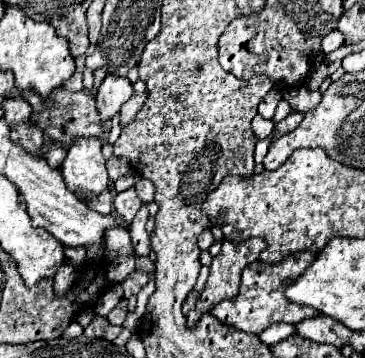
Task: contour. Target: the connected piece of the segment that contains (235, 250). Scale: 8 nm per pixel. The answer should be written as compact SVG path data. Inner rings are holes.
M252 237L252 239L246 239L242 243L228 243L224 241L222 243L222 249L220 253L214 257L212 265L210 265L210 277L206 281L206 287L202 291L202 295L198 297L198 303L194 305L194 309L188 313L188 327L196 327L196 321L200 321L200 317L204 313L210 313L212 307L224 299L232 299L238 295L238 289L240 289L240 275L242 275L242 269L256 261L260 257L260 253L266 249L266 243L264 239L258 239L258 237Z

